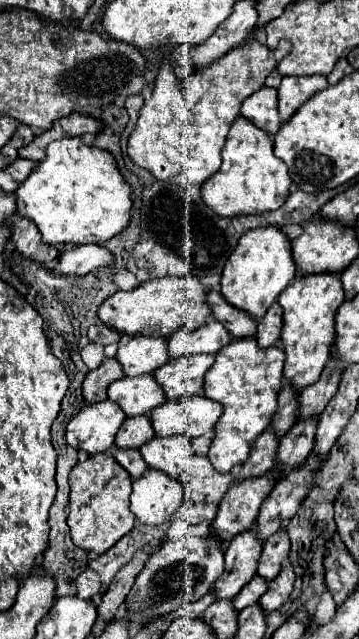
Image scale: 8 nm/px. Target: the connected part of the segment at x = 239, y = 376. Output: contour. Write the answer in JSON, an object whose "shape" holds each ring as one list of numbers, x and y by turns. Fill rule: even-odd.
{"shape":[[255,338,233,340,229,346,219,350,219,354,215,356,215,364,205,374,205,396,223,404,223,414,219,422,215,424,215,438,209,448,209,460,215,466,215,470,231,472,235,466,241,466,249,458,255,438,271,424,273,414,277,410,279,386,283,384,283,364,285,364,285,352,279,346,271,346,263,350,255,342]]}

